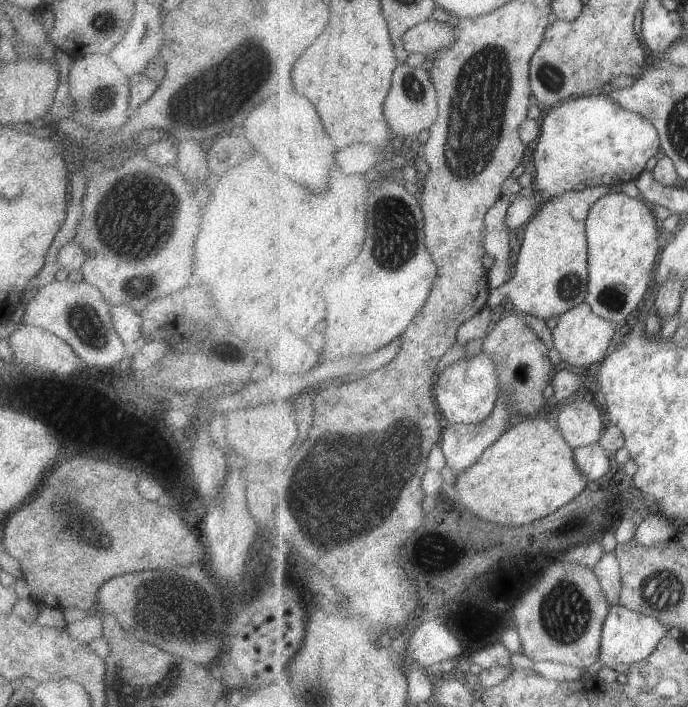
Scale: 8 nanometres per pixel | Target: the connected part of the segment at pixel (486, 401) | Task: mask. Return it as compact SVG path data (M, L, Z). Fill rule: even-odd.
M485 352L447 366L437 376L435 386L435 398L438 409L449 423L454 424L483 424L491 412L495 410L499 394L499 370L491 356Z

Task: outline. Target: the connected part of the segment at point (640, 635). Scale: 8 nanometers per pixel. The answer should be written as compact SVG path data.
M623 605L612 606L603 627L599 661L603 662L603 667L611 668L611 670L615 664L619 663L627 664L629 667L633 666L637 662L649 658L657 650L659 642L663 640L667 632L669 632L669 628L663 622L659 622L655 616L639 614Z

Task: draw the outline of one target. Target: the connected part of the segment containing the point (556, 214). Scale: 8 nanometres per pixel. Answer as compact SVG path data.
M610 186L585 187L583 190L572 190L564 195L549 198L533 216L524 232L523 243L514 266L512 279L503 286L520 314L530 314L543 321L549 318L560 318L571 308L583 304L589 294L589 240L587 240L587 217L591 207L600 198L609 194Z

